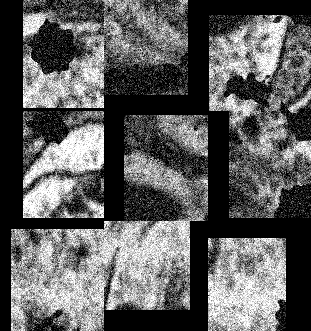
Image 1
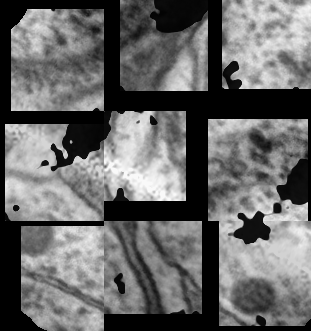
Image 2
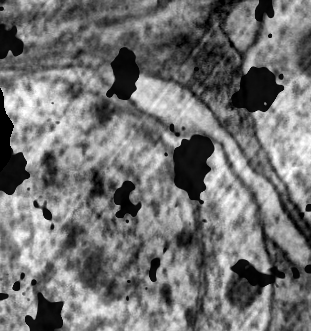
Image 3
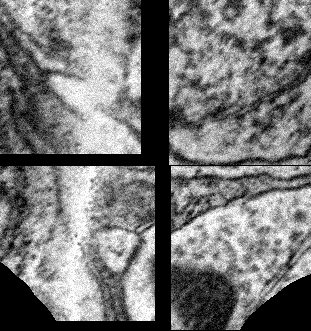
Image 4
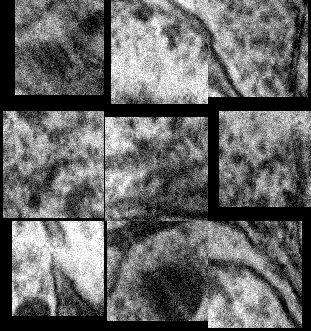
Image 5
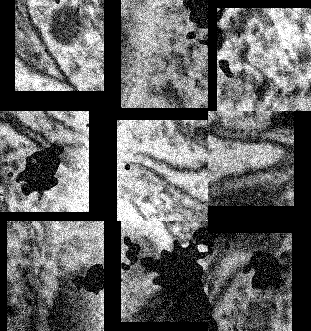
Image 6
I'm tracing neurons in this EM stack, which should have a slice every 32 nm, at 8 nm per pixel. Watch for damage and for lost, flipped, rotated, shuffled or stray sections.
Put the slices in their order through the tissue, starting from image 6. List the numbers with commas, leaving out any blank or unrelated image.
6, 1, 4, 5, 2, 3

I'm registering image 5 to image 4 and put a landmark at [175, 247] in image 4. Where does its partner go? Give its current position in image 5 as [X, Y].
[113, 304]

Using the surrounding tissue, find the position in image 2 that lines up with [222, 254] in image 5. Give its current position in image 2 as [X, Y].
[142, 129]

